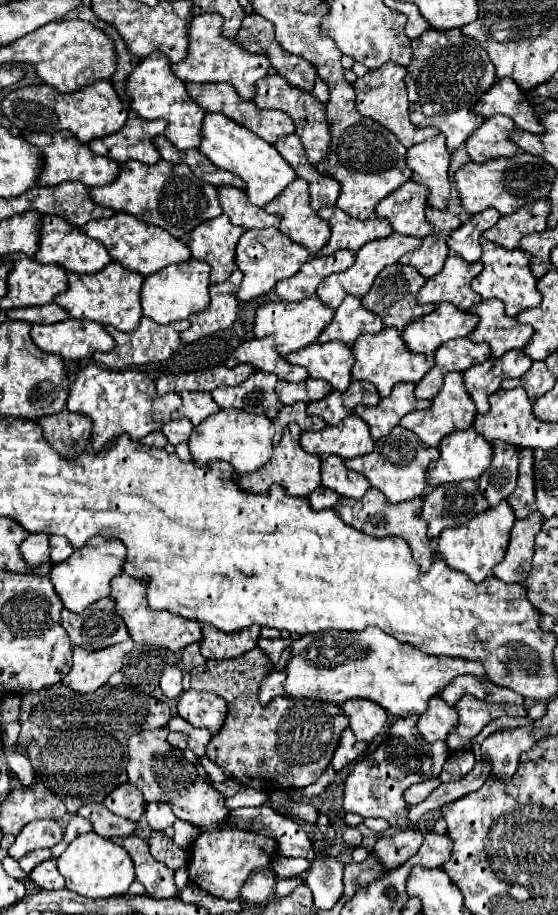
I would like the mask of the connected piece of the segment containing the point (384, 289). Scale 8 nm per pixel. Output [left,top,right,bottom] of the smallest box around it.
[362,262,436,332]

